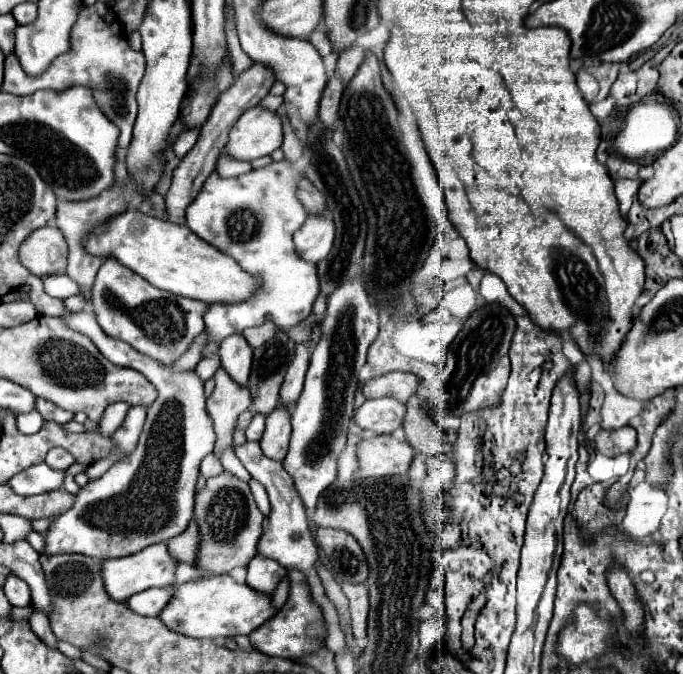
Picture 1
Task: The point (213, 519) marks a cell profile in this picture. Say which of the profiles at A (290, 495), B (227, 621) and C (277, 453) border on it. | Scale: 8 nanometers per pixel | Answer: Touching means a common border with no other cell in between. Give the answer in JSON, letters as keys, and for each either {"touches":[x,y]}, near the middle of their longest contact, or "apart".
{"A":{"touches":[257,542]},"B":{"touches":[211,575]},"C":"apart"}

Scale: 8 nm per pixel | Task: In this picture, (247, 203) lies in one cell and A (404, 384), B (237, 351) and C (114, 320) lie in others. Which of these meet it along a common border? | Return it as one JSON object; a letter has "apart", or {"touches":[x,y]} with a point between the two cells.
{"A":"apart","B":{"touches":[224,338]},"C":{"touches":[202,317]}}

